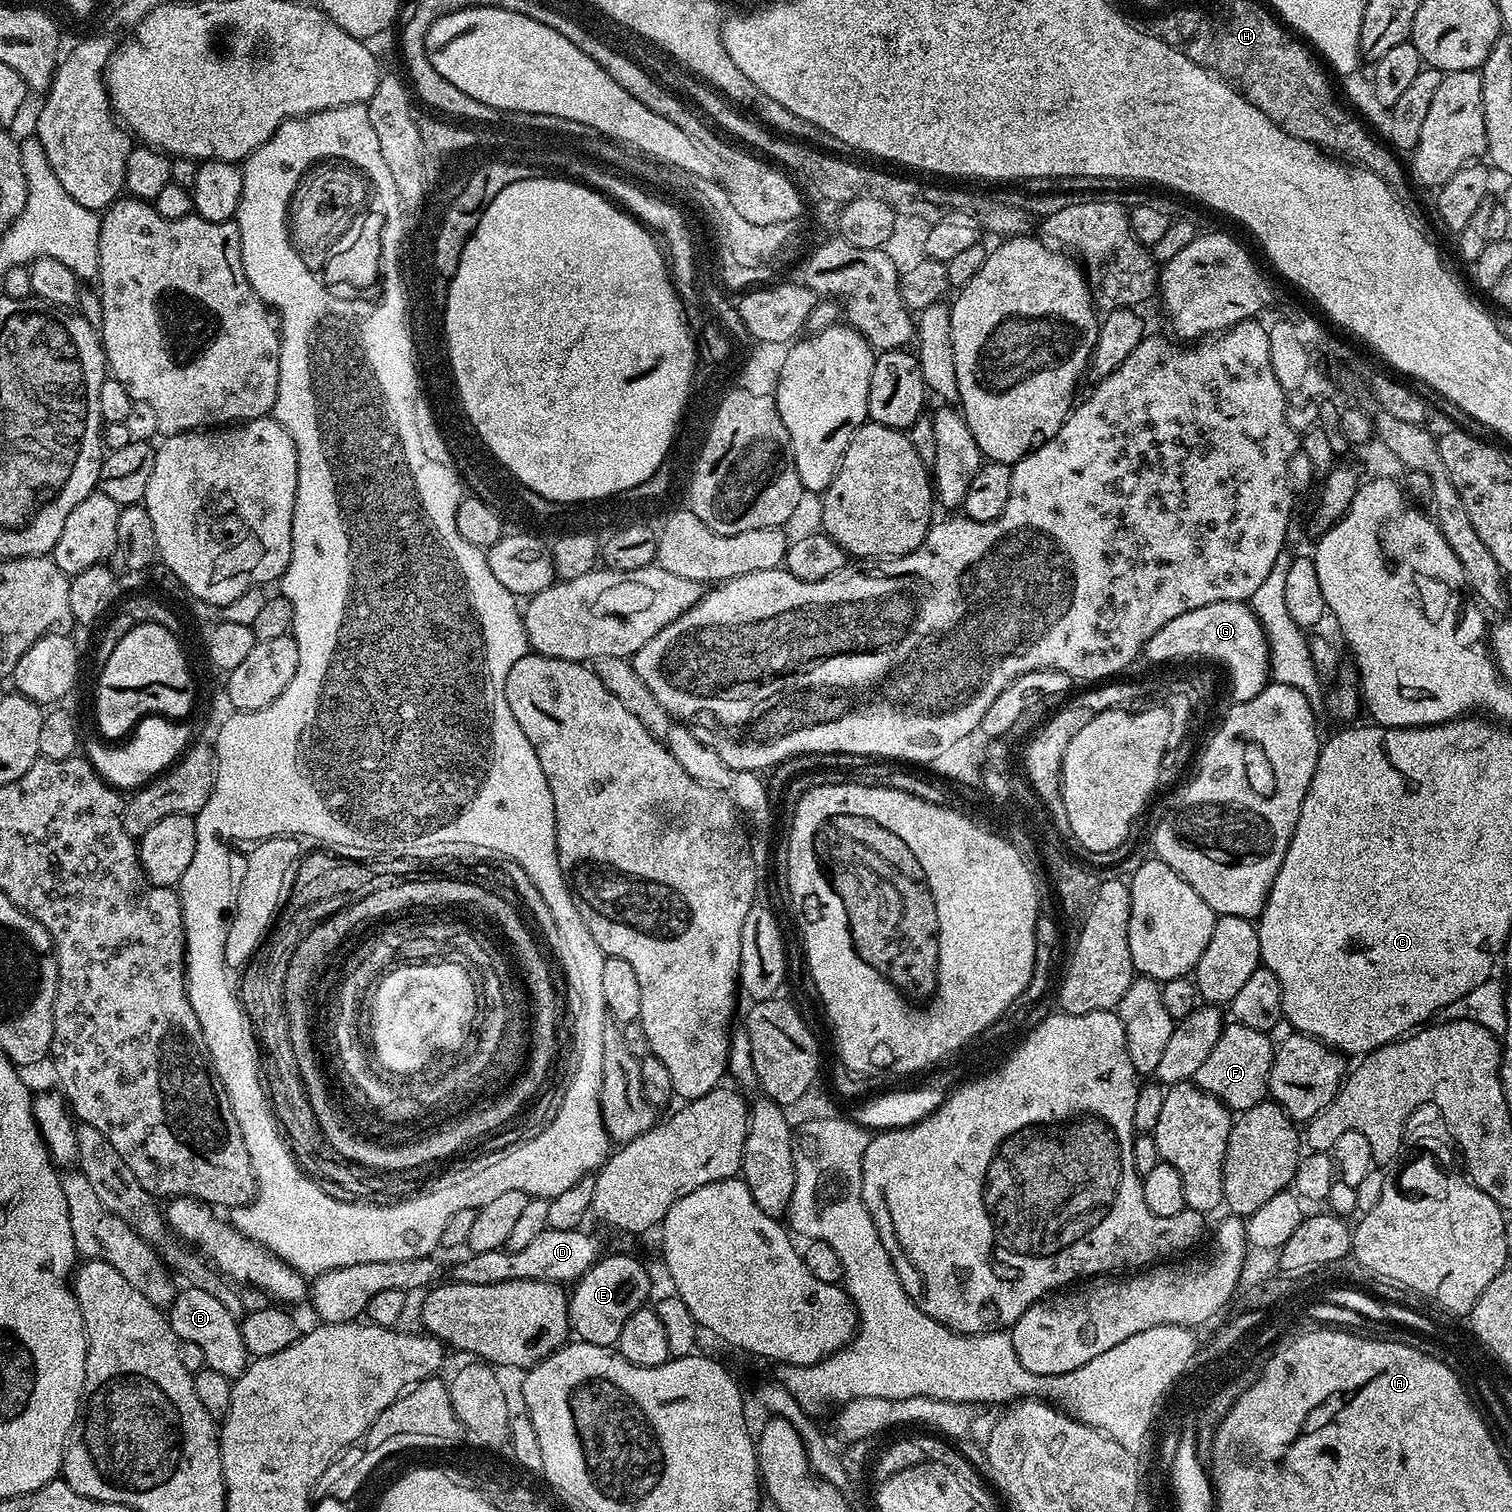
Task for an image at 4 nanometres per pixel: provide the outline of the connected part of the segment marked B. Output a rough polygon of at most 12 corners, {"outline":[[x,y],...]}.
{"outline":[[177,1291],[166,1315],[177,1340],[235,1378],[250,1357],[238,1320],[213,1295]]}

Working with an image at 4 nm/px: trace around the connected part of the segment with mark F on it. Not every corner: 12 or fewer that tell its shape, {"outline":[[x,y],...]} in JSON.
{"outline":[[1228,1022],[1194,1083],[1239,1114],[1268,1096],[1267,1032]]}

